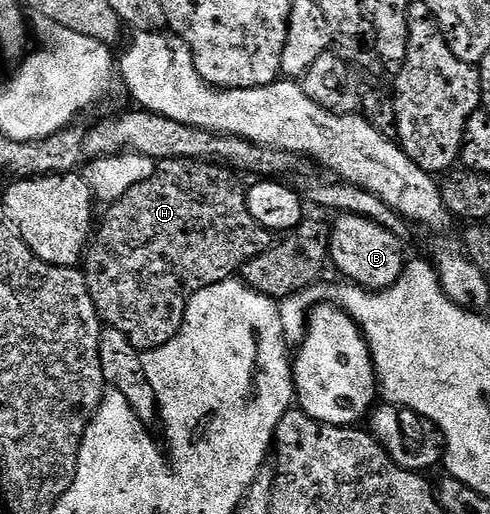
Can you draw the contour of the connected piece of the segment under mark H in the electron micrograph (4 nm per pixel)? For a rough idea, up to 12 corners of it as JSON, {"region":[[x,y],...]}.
{"region":[[165,159],[106,208],[81,270],[158,351],[198,291],[273,245],[215,161]]}

